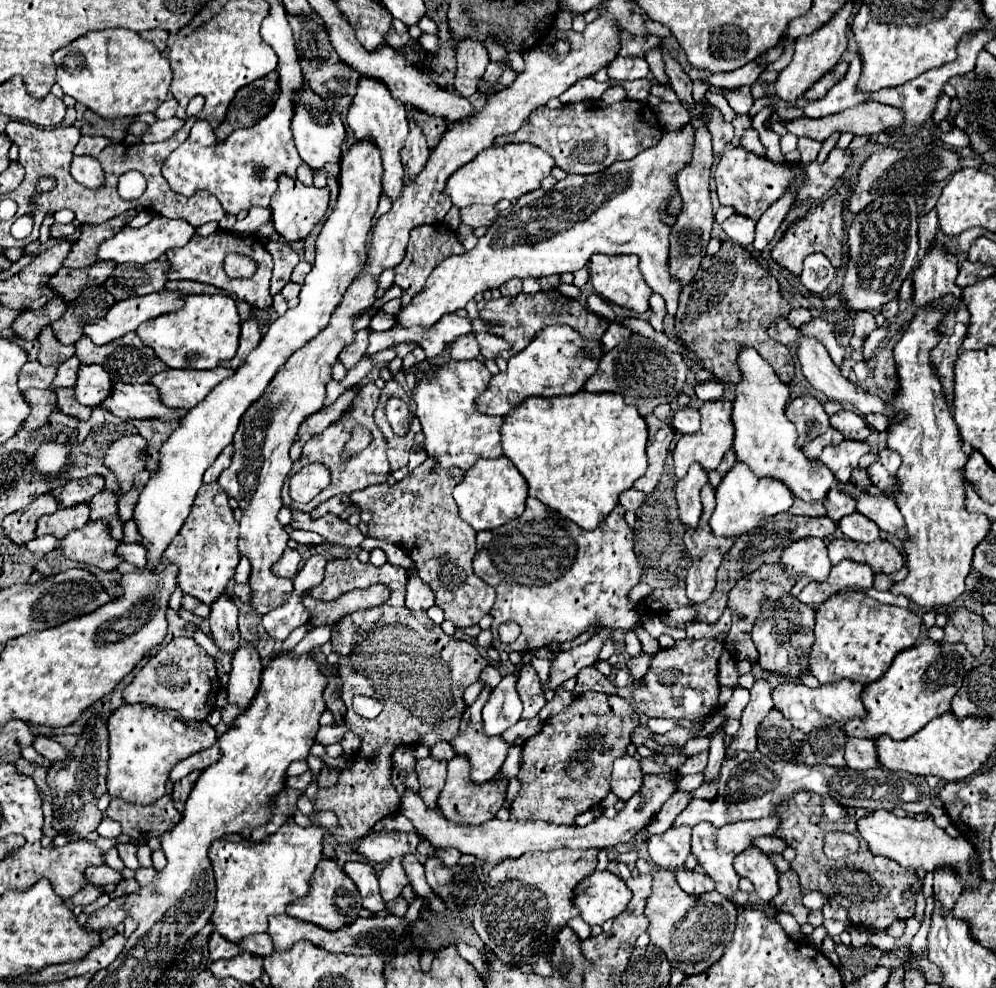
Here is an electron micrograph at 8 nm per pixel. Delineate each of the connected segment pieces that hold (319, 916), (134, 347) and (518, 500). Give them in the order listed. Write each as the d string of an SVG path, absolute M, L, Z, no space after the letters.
M322 858L322 862L318 864L318 868L312 876L312 888L310 888L308 896L290 904L286 908L286 914L292 918L298 918L298 920L304 920L304 922L318 924L328 930L336 930L336 928L342 928L344 924L350 924L360 914L360 910L362 910L360 892L358 892L356 884L346 876L340 862L336 858Z
M134 330L108 344L102 344L102 346L88 340L88 336L82 336L76 342L76 356L80 356L82 364L100 364L112 376L112 380L120 380L124 384L136 384L136 382L146 384L152 380L152 376L168 370L168 366L160 358L156 358L154 350L148 348Z
M478 458L478 462L466 470L464 480L454 488L454 500L460 508L460 518L468 522L474 530L494 530L508 520L514 520L524 512L528 482L516 466L506 458Z

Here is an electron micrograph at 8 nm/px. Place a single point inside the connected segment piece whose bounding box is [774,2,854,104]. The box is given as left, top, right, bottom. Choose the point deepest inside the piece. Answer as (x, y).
(814, 55)

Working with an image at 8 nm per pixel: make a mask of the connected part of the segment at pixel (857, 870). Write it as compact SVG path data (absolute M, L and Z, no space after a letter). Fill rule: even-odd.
M806 792L796 794L796 798L788 800L788 804L780 804L776 812L782 818L780 832L776 836L784 838L794 850L794 870L800 878L800 886L804 892L820 890L828 898L836 900L840 906L848 908L852 924L864 930L886 930L896 920L906 920L914 916L916 894L920 894L922 884L916 872L900 868L890 858L872 856L866 846L862 844L858 854L846 858L844 862L826 860L822 852L824 834L826 832L850 832L854 830L854 820L848 820L846 808L832 798L822 796L808 796ZM872 892L876 892L872 896Z

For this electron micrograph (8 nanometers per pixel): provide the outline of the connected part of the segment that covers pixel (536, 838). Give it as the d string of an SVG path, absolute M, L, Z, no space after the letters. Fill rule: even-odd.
M648 774L644 776L644 784L642 790L636 792L636 796L632 796L624 810L618 812L616 818L606 818L600 816L594 822L590 822L588 826L556 826L556 824L548 824L548 822L532 822L532 820L520 820L520 822L512 822L512 820L488 820L486 824L480 826L460 826L454 822L448 822L438 810L428 808L420 796L412 790L406 790L404 800L402 800L402 814L414 824L416 832L430 840L430 844L434 844L436 848L456 848L462 854L474 854L478 860L490 862L490 864L498 864L506 858L520 858L526 852L550 852L556 850L560 846L568 846L568 848L612 848L620 842L630 842L646 824L648 820L652 820L652 816L662 808L662 804L668 800L668 796L672 796L676 792L676 778L672 774L668 776L656 776L656 774Z

